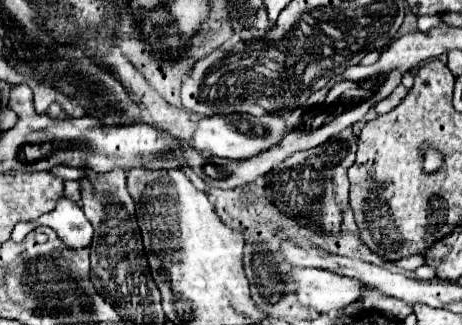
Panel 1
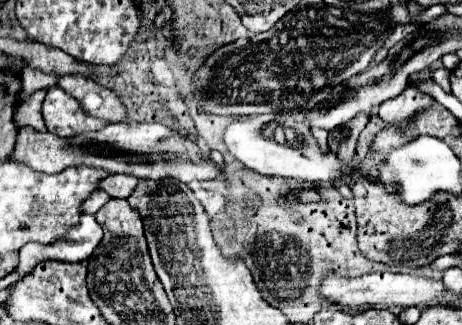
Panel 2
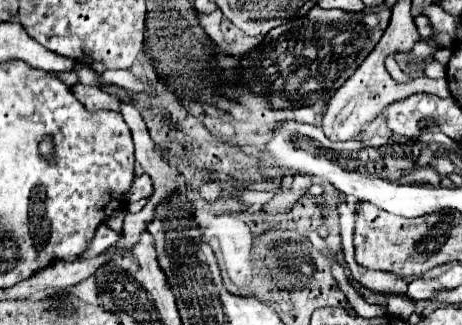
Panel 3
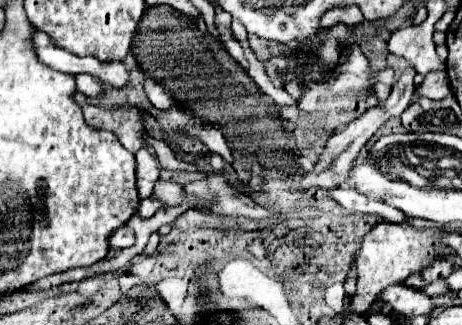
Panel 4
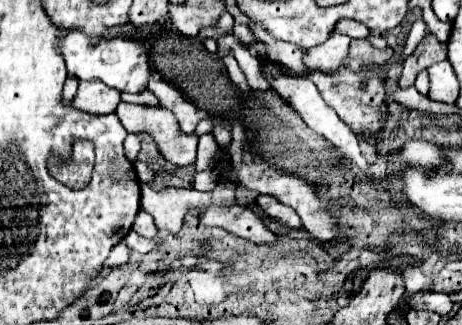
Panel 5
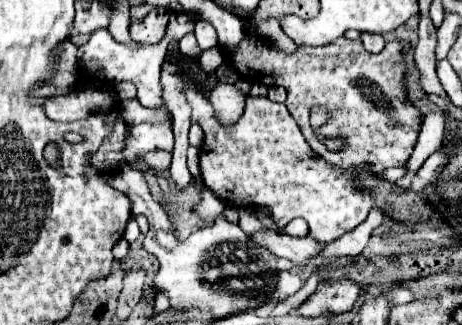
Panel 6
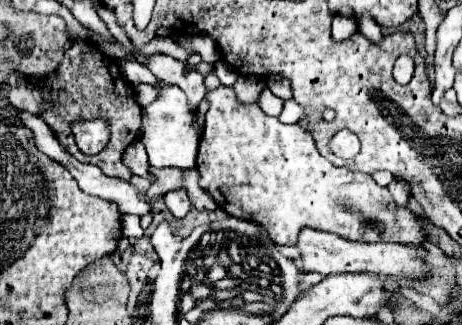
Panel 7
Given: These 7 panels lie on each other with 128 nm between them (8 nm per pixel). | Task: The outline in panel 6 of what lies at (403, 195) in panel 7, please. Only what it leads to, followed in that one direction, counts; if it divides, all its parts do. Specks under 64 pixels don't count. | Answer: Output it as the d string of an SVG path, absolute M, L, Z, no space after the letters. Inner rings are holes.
M438 108L430 110L424 118L424 124L422 124L422 130L420 130L420 138L418 138L418 144L406 164L406 176L396 182L396 188L398 192L404 192L404 190L410 190L412 186L412 178L416 176L416 172L422 168L422 164L426 162L426 158L436 152L440 146L442 146L442 134L444 134L444 126L446 126L446 114Z

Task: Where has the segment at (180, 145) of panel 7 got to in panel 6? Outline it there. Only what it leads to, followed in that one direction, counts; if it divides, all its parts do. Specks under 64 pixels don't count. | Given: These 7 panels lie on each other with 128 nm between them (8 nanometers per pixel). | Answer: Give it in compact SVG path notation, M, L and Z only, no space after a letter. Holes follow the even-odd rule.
M170 14L170 22L166 26L166 36L160 44L156 46L124 46L118 44L110 32L106 28L94 32L88 40L88 44L78 48L78 62L82 66L86 66L90 72L94 72L96 76L100 76L102 80L110 82L110 84L118 84L122 80L130 80L136 84L138 88L138 100L142 106L146 108L166 108L164 100L162 100L162 84L160 84L160 66L166 58L166 48L170 44L170 40L180 40L184 34L194 30L194 22L190 16L186 14ZM170 112L168 120L162 122L160 126L152 124L140 124L130 128L128 138L126 138L126 148L124 148L124 158L126 162L134 162L138 154L142 152L154 152L154 150L174 150L174 134L172 134L172 122L170 122Z

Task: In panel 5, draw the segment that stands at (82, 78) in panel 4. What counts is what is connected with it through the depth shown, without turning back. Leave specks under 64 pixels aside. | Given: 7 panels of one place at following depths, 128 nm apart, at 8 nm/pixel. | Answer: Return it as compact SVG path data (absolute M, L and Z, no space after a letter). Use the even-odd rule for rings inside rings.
M90 80L90 82L80 82L78 92L70 102L70 106L80 112L102 116L116 112L118 102L120 102L120 92L116 88L104 86L100 84L100 80Z

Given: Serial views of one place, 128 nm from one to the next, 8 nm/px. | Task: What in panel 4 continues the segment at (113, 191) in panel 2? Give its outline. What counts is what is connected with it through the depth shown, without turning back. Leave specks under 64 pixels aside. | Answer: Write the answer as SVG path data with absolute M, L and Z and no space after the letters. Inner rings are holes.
M158 180L156 186L154 186L154 192L152 192L154 198L158 198L160 202L164 202L166 206L180 206L188 200L188 194L184 192L182 184L178 182L172 182L172 180Z

